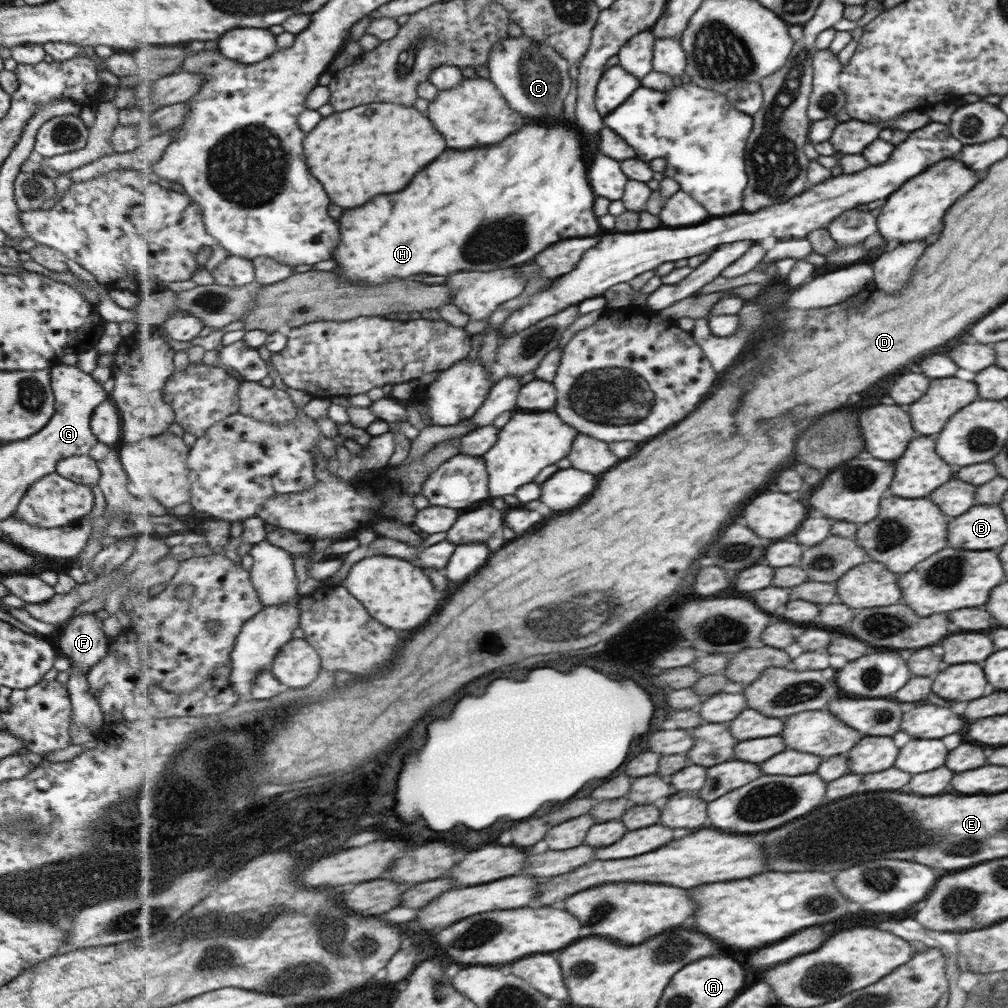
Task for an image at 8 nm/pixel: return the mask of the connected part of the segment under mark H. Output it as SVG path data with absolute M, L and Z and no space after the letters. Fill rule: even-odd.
M539 121L526 122L515 134L509 138L509 142L501 142L501 146L485 145L485 148L477 150L447 150L433 166L427 166L417 174L417 178L409 184L409 188L397 192L397 194L385 194L373 198L373 202L345 212L345 216L339 220L341 222L341 246L337 248L335 260L343 268L341 272L351 280L351 282L365 282L365 284L381 284L387 282L389 278L401 276L409 278L415 274L435 274L435 276L449 276L459 270L499 270L499 268L511 268L515 264L523 264L543 252L548 246L555 245L556 242L570 238L592 237L603 232L601 224L597 222L595 216L595 193L592 183L587 180L587 162L585 162L585 144L581 134L577 132L577 127L569 126L567 122L555 125L544 125Z

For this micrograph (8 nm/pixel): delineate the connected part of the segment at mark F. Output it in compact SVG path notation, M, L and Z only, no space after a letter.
M83 613L67 620L67 625L54 642L55 649L70 660L83 674L97 662L105 658L109 650L108 638L101 631L101 619L94 613Z

